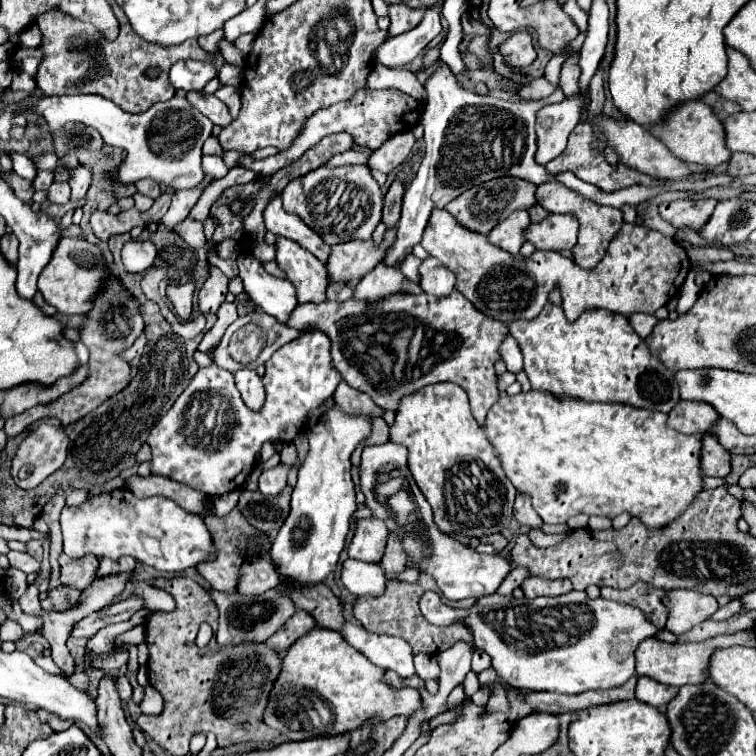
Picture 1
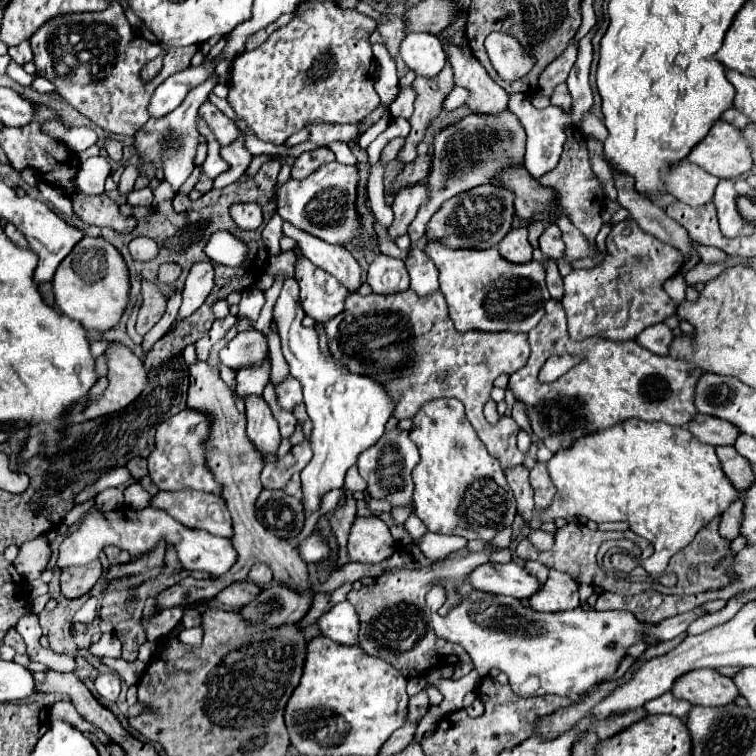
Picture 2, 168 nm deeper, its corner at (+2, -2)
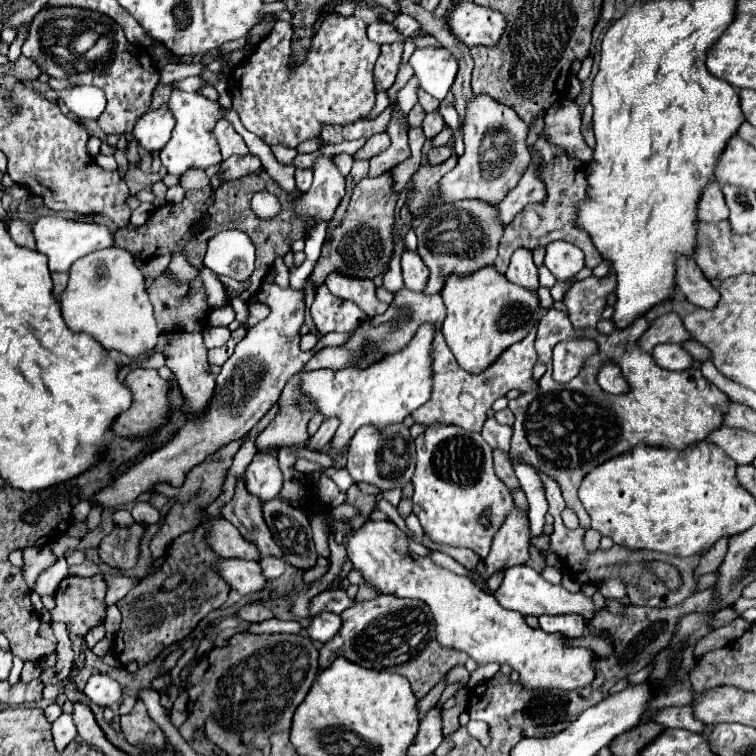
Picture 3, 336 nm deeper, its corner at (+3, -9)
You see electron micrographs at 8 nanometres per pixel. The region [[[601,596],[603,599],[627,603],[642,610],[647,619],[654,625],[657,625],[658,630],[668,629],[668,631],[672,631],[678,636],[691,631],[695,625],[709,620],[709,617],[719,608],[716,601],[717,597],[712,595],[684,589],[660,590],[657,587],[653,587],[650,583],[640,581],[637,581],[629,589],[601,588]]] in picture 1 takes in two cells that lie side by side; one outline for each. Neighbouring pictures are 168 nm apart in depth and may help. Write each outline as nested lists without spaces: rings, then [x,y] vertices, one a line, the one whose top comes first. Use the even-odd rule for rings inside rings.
[[[640,581],[629,589],[601,588],[603,599],[627,603],[642,610],[647,619],[657,625],[658,630],[665,629],[668,620],[667,604],[665,604],[666,592],[667,590],[660,590],[650,583]]]
[[[667,590],[665,604],[667,604],[668,620],[665,629],[678,636],[691,631],[695,625],[709,620],[709,617],[718,610],[716,598],[700,594],[698,591]]]

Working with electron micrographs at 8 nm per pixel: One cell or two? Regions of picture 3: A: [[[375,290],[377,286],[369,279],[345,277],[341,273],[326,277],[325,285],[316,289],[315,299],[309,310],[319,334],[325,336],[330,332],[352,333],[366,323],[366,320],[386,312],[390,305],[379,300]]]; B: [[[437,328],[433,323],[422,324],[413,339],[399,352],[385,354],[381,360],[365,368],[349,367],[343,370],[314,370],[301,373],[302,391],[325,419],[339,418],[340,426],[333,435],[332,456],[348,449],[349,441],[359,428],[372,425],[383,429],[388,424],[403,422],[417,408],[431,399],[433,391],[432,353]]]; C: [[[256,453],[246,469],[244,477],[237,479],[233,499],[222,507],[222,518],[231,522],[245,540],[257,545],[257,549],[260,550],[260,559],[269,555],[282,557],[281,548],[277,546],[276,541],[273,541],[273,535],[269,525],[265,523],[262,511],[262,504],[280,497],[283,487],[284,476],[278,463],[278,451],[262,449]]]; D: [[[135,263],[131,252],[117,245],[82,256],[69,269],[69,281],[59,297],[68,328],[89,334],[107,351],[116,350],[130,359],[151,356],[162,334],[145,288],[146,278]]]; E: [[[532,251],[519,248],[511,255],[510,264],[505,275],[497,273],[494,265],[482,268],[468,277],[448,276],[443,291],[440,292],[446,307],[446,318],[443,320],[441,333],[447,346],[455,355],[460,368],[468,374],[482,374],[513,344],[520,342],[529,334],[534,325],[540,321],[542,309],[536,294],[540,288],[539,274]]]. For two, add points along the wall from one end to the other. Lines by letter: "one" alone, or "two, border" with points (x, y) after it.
A: two, border (325, 284), (337, 298), (353, 301), (370, 318)
B: one
C: two, border (243, 478), (245, 487), (262, 503)
D: one
E: two, border (505, 275), (504, 277), (510, 282), (527, 287), (535, 292)

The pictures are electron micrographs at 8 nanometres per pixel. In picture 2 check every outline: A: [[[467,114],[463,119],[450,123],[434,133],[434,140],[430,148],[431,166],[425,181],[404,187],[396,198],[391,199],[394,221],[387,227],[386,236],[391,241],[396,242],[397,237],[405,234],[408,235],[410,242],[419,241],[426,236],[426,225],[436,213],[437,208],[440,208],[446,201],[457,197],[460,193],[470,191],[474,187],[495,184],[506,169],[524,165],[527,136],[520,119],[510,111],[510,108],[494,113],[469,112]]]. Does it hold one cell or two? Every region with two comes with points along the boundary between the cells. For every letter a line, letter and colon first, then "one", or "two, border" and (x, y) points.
A: two, border (424, 181), (426, 199), (414, 214), (406, 229), (407, 233)

